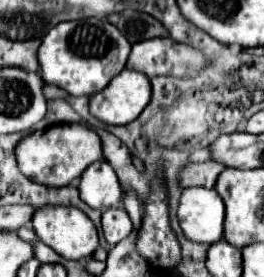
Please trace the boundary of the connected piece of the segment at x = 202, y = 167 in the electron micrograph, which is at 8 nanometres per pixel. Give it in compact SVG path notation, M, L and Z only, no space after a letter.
M213 161L189 163L189 165L185 165L185 169L181 169L181 187L213 189L215 181L223 169L225 169L223 165L213 163Z

